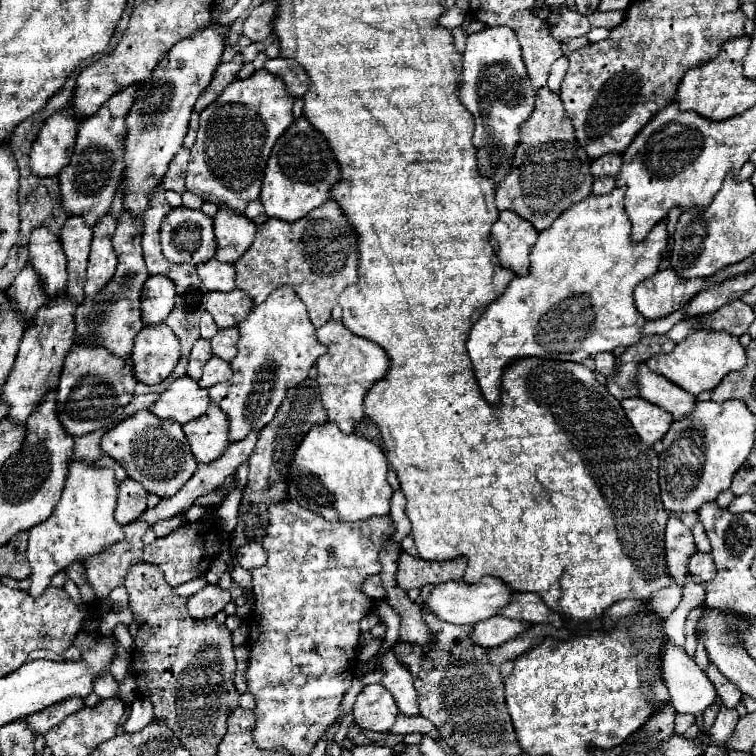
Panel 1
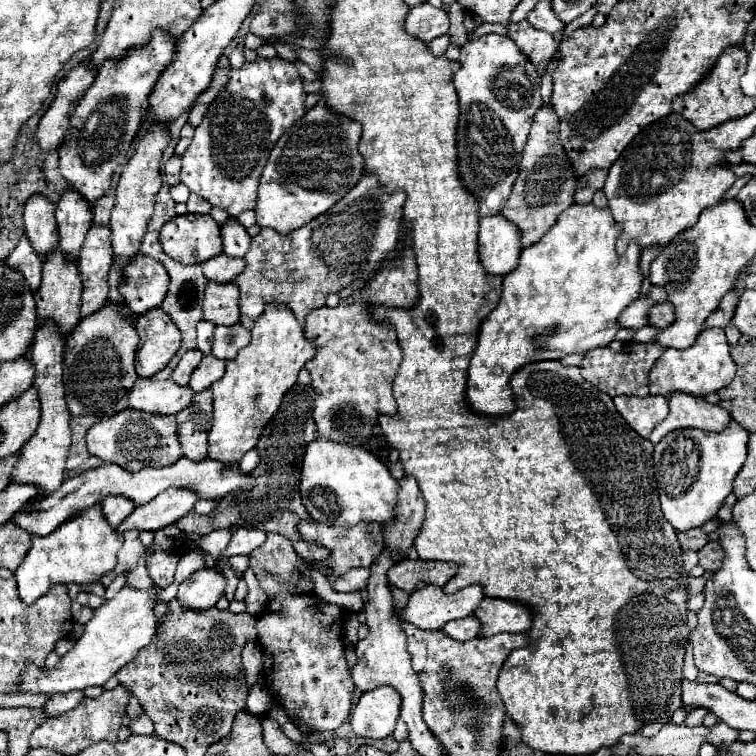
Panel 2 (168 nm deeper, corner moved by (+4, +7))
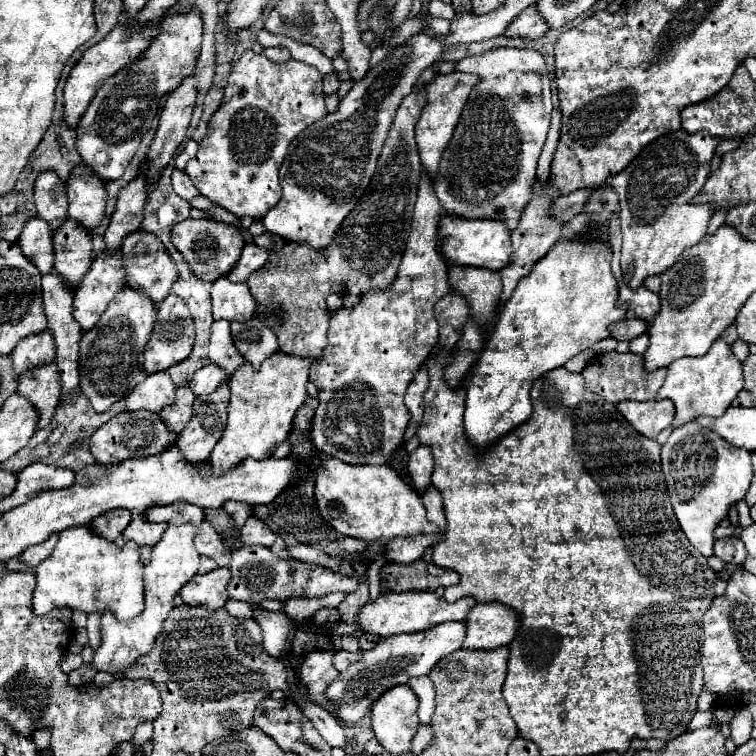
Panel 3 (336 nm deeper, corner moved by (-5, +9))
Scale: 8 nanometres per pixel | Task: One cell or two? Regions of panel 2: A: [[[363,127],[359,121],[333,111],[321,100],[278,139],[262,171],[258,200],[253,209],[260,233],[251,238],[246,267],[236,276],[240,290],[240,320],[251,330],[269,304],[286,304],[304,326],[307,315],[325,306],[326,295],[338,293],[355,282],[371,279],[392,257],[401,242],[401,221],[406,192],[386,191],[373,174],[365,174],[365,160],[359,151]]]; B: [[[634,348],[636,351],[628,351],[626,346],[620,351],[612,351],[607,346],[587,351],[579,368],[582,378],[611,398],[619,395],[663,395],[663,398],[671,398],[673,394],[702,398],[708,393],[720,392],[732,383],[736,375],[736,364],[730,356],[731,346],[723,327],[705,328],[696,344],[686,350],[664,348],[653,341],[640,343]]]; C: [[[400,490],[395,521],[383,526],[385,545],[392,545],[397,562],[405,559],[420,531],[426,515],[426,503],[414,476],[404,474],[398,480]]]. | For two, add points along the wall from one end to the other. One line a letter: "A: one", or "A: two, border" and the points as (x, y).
A: two, border (364, 173), (340, 200), (308, 224), (288, 234), (278, 233), (268, 227), (262, 228)
B: two, border (665, 348), (649, 370), (647, 385), (649, 394)
C: one

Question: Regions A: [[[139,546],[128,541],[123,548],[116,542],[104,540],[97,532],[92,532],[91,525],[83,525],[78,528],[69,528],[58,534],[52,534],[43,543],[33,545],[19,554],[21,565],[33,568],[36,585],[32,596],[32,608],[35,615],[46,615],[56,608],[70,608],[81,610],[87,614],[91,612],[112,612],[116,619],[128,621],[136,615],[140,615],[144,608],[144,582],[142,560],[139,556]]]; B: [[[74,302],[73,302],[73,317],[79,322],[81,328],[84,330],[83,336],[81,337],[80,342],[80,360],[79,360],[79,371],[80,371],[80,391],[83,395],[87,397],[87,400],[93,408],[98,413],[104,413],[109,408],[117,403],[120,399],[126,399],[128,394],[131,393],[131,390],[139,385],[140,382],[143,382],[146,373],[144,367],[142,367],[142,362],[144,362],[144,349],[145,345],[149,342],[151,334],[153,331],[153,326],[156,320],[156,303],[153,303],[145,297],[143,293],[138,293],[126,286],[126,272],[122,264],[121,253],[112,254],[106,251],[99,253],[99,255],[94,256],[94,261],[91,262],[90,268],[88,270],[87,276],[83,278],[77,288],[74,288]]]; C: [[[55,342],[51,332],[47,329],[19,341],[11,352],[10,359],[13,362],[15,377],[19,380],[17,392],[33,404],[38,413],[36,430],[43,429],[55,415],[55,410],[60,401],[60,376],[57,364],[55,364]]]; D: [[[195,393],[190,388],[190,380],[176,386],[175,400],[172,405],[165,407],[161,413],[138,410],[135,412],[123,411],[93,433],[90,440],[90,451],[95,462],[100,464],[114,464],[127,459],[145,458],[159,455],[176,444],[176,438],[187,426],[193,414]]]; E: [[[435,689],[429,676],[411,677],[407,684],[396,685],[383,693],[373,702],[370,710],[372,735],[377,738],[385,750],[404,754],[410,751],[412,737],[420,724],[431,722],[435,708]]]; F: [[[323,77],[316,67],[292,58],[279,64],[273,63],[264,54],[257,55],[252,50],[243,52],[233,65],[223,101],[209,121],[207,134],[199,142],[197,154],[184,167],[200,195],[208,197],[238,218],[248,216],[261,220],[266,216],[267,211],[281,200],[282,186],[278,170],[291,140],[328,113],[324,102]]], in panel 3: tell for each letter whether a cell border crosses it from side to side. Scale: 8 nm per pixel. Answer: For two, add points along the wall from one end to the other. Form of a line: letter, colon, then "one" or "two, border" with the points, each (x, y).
A: two, border (58, 534), (51, 552), (33, 569)
B: two, border (126, 286), (114, 295), (94, 325), (84, 331)
C: two, border (53, 362), (27, 369), (18, 377), (19, 379)
D: two, border (158, 413), (158, 416), (176, 437)
E: two, border (405, 684), (411, 689), (418, 700), (417, 717), (420, 723)
F: one

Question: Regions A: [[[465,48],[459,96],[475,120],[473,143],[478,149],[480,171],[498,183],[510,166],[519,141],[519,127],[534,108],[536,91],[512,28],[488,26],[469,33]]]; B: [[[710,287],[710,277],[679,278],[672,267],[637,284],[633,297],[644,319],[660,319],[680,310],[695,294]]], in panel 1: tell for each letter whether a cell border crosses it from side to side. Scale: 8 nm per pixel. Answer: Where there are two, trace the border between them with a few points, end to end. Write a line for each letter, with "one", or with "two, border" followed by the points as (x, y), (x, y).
A: one
B: one

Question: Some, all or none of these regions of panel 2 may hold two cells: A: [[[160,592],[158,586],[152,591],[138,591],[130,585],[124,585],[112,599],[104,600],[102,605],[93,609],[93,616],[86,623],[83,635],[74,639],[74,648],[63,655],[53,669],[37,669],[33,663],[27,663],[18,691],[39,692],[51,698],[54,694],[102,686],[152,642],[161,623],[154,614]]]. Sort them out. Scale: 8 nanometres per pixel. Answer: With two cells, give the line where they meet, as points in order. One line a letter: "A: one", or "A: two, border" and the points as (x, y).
A: one

